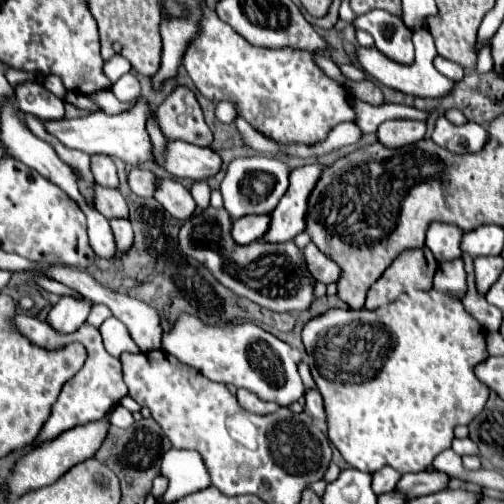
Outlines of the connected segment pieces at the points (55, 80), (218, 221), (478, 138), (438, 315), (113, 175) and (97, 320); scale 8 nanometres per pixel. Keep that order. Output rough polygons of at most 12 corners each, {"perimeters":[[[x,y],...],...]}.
{"perimeters":[[[49,75],[43,83],[57,97],[63,99],[65,87],[61,77]],[[225,207],[179,231],[179,249],[277,313],[307,311],[315,279],[293,241],[239,245]],[[437,117],[431,139],[453,153],[487,143],[479,123],[453,125]],[[411,291],[303,327],[329,439],[429,469],[489,399],[485,329]],[[91,155],[91,173],[105,187],[119,187],[117,167],[107,155]],[[93,305],[87,321],[99,327],[111,317],[105,305]]]}

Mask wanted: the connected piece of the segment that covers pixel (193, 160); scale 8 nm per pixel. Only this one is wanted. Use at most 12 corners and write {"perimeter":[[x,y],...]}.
{"perimeter":[[175,139],[153,161],[179,179],[209,179],[221,157]]}

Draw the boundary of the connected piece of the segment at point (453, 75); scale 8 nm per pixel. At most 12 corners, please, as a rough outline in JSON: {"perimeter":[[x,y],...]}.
{"perimeter":[[443,57],[435,59],[437,67],[451,81],[465,75],[461,65]]}

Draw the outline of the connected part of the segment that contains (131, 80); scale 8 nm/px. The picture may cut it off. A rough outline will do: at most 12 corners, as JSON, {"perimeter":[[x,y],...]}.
{"perimeter":[[127,73],[111,91],[117,99],[131,101],[141,95],[135,73]]}

